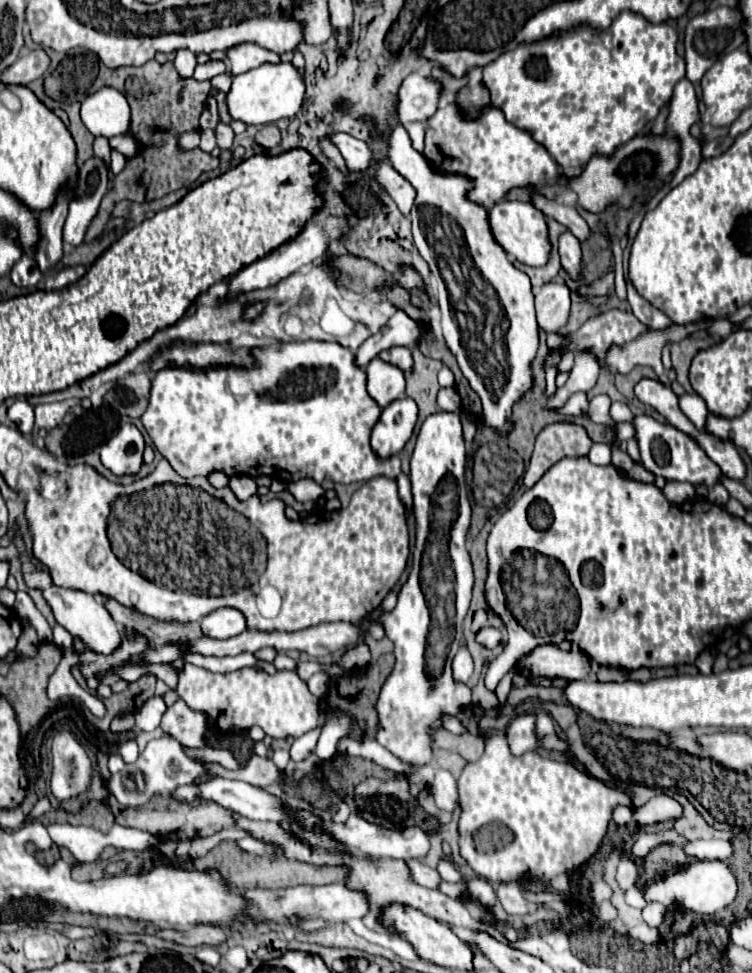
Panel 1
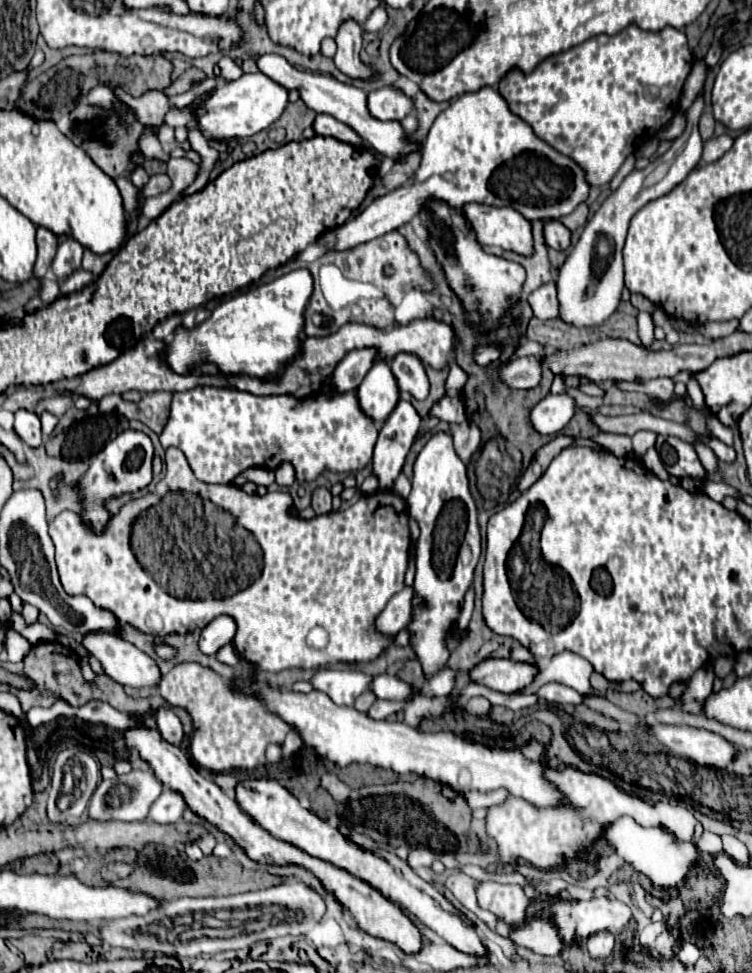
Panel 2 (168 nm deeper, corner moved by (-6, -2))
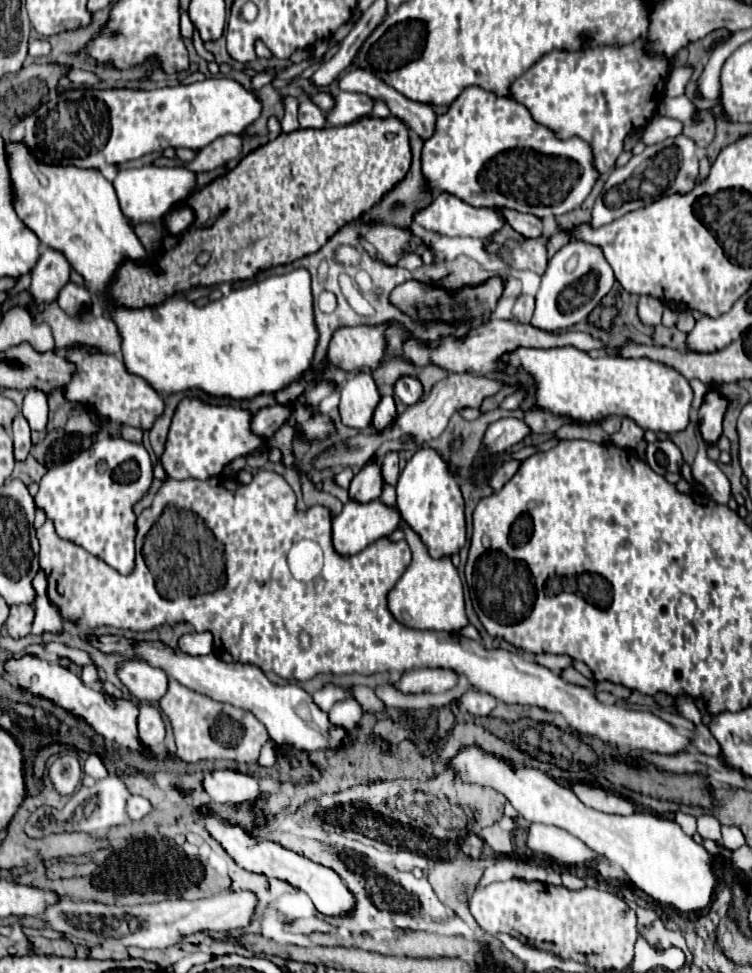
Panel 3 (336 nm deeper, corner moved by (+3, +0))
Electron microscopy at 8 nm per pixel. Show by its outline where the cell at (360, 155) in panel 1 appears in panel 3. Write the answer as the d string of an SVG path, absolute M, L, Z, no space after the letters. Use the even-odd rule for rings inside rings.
M302 98L300 110L298 110L298 122L300 122L300 128L324 128L326 114L316 104Z

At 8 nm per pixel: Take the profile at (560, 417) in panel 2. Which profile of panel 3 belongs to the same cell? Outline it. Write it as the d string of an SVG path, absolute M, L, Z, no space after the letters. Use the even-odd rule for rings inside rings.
M500 418L486 430L484 448L490 454L504 452L514 444L522 442L530 432L532 432L530 426L522 418Z

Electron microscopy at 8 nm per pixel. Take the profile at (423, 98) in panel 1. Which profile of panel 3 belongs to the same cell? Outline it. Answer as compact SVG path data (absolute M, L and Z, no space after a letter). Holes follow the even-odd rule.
M336 92L336 108L334 112L330 112L328 118L328 126L346 126L346 124L354 124L360 118L368 118L372 116L372 108L374 108L374 100L366 94L360 92Z

